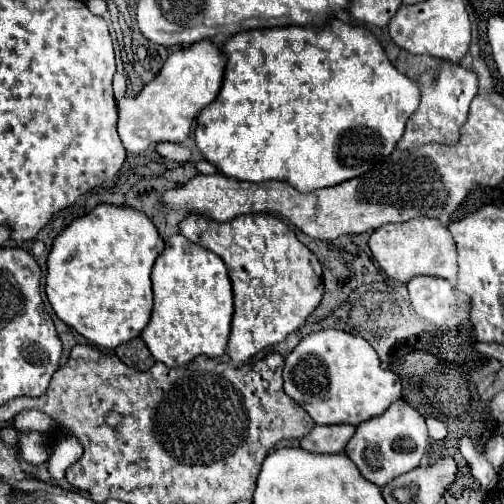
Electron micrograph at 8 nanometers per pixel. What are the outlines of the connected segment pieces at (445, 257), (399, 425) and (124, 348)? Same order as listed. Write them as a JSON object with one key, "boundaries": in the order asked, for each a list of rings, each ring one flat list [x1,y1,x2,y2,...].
{"boundaries":[[[420,216,402,224,384,224,374,230,368,246,380,268,398,282,408,282,414,276,438,276,456,286,456,244,436,218]],[[396,400,382,416,376,416,376,420,358,424,356,434,350,438,350,444,346,444,346,454,358,466,362,476,366,476,366,480,374,482,376,486,386,486,400,474,416,468,422,462,428,444,430,440,424,416,410,402]],[[134,338,134,340,126,342,126,344,120,344,114,352,130,368,146,370,146,368,154,366,154,358,152,358,152,354,146,348,146,344,144,344,142,338]]]}

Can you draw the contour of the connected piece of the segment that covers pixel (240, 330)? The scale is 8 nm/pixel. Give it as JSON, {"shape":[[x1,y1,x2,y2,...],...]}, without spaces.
{"shape":[[190,214,180,222,180,234,212,250,224,260,226,268,230,268,234,314,228,354,236,366,298,330,322,298,322,268,318,258,272,214,242,214,230,222,216,222,204,214]]}

